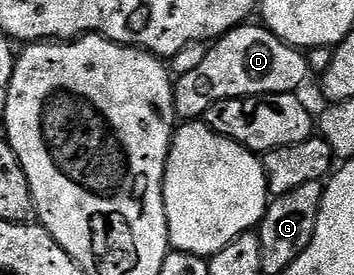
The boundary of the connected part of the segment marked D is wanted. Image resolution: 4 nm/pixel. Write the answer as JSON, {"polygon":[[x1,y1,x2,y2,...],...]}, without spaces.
{"polygon":[[251,26,234,27,229,33,222,35,220,39,214,40,207,47,205,61,201,61,201,65,197,65,197,69,192,69,190,73,178,76,174,80,175,113,180,120,195,121,200,117,206,116,207,110,213,105,217,105,217,101,247,99,251,95,286,95,295,93,300,90,298,87,306,79,309,79,307,56,300,48,284,43,273,32,268,31,266,26]]}

